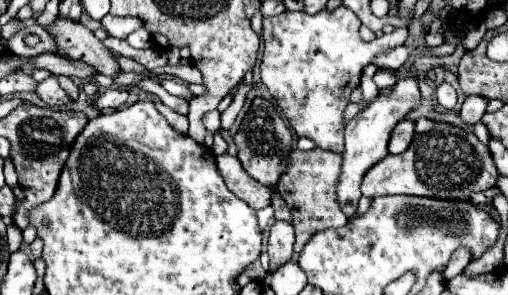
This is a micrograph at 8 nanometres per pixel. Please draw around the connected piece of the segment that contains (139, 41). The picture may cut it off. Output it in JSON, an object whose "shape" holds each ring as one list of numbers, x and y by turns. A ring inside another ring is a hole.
{"shape":[[141,27,133,32,133,34,129,34,127,42,129,42,133,48,151,48,151,34,147,32,145,27]]}

